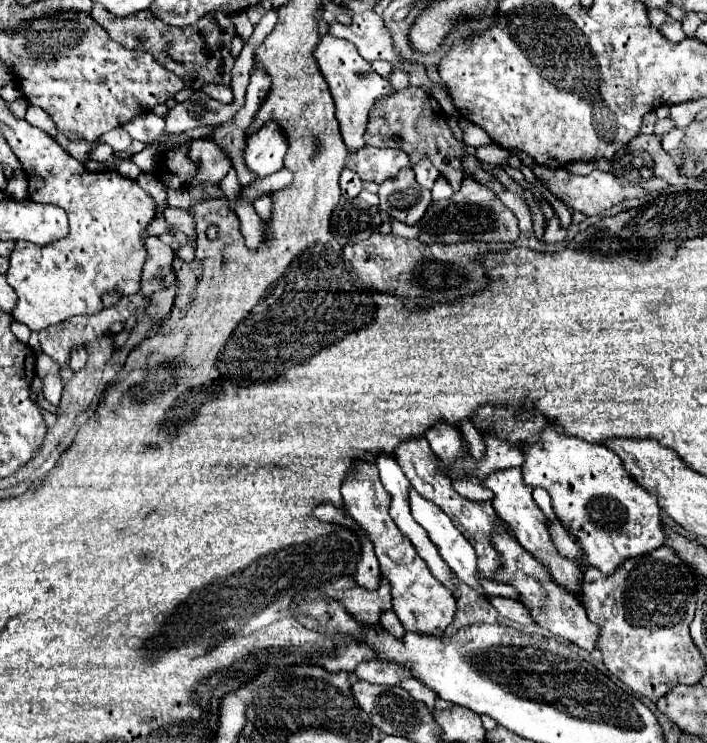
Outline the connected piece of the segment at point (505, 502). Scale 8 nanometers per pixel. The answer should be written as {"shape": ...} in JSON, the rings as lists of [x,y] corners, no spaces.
{"shape":[[[511,467],[511,469],[497,469],[497,471],[491,471],[487,475],[487,479],[483,479],[483,485],[489,487],[493,493],[495,493],[495,499],[493,499],[493,507],[497,511],[497,515],[513,529],[515,537],[519,539],[519,543],[533,553],[533,557],[537,557],[549,571],[551,575],[555,577],[555,581],[563,587],[567,587],[569,591],[573,591],[579,599],[581,599],[581,591],[579,591],[579,583],[581,583],[581,573],[579,573],[579,567],[575,565],[575,561],[567,561],[553,545],[551,541],[551,535],[545,527],[545,515],[543,511],[537,507],[537,503],[533,501],[533,487],[527,487],[523,485],[523,479],[521,479],[521,469],[519,467]]]}

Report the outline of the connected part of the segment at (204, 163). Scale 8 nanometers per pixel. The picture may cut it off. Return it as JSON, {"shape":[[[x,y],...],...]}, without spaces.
{"shape":[[[197,139],[193,141],[189,149],[189,159],[199,163],[197,165],[197,175],[189,183],[189,187],[197,187],[201,183],[213,183],[217,185],[227,171],[231,169],[231,157],[227,151],[217,147],[211,139]]]}

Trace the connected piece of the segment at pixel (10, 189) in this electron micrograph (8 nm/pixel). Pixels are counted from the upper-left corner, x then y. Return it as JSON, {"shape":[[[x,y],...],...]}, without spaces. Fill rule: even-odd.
{"shape":[[[21,169],[13,171],[13,175],[7,181],[5,193],[13,199],[25,199],[27,197],[27,175]]]}

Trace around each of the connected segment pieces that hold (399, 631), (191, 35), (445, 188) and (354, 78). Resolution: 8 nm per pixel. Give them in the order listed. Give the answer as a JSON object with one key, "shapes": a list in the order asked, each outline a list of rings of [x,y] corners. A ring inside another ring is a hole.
{"shapes":[[[[393,611],[381,613],[381,625],[383,625],[387,631],[391,631],[391,635],[395,635],[395,637],[403,637],[403,633],[405,633],[399,617],[397,617]]],[[[93,5],[93,19],[109,33],[109,37],[123,47],[143,49],[151,53],[161,67],[183,79],[185,89],[201,91],[207,83],[221,83],[231,87],[231,69],[235,57],[231,55],[231,41],[237,35],[235,25],[227,13],[209,13],[203,21],[189,25],[187,29],[171,29],[163,25],[149,9],[133,13],[129,17],[115,17],[103,9],[103,5]]],[[[439,175],[435,185],[433,185],[433,189],[431,189],[431,193],[433,193],[433,199],[447,199],[447,197],[453,195],[453,187],[447,183],[447,179],[443,179]]],[[[325,35],[319,41],[319,45],[315,47],[313,57],[315,57],[315,61],[321,69],[321,75],[325,77],[325,81],[331,89],[331,95],[333,95],[333,101],[335,101],[335,107],[337,107],[337,121],[341,125],[341,135],[343,135],[345,145],[351,151],[361,149],[365,145],[363,133],[365,133],[365,127],[367,127],[371,105],[379,97],[389,95],[393,91],[389,81],[385,77],[381,77],[379,73],[375,73],[371,63],[365,61],[359,55],[357,47],[347,39],[337,39],[333,35]]]]}

